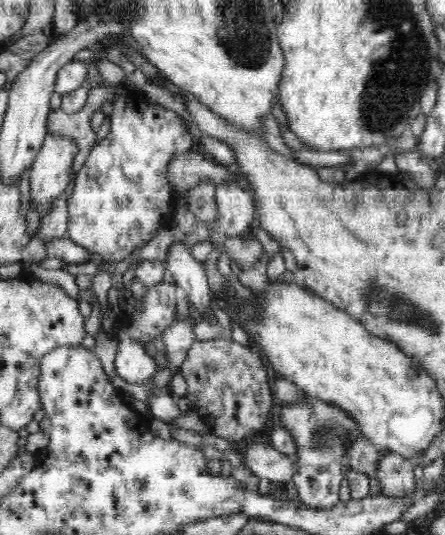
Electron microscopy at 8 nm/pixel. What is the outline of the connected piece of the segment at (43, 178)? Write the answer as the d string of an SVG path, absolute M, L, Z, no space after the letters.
M47 133L45 136L29 173L30 193L34 198L34 204L37 205L36 211L40 219L43 219L54 208L56 198L64 194L72 173L72 164L78 152L78 144L70 137L54 133Z

